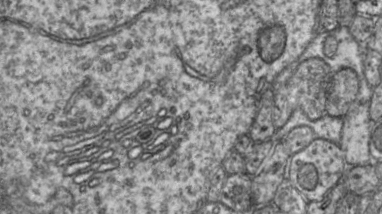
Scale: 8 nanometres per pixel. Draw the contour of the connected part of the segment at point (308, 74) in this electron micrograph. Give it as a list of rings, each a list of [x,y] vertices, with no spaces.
[[[310,58],[301,62],[294,74],[274,92],[272,120],[276,129],[281,128],[295,109],[301,109],[311,120],[326,114],[325,107],[333,73],[320,58]]]

